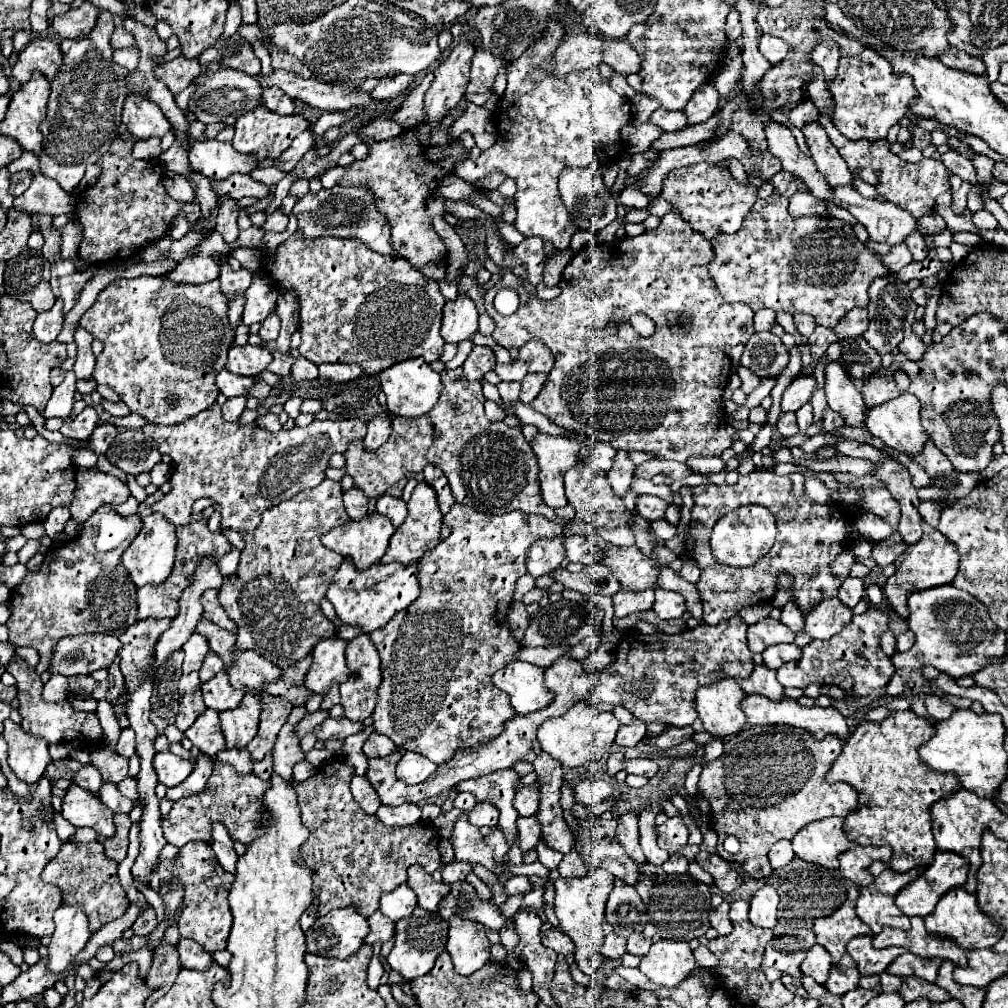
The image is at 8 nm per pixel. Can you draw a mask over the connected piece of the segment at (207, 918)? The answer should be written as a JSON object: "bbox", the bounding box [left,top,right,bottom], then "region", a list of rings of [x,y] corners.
{"bbox":[169,841,233,953],"region":[[[189,841],[181,847],[175,861],[175,877],[169,881],[169,887],[183,887],[183,911],[179,913],[179,933],[181,937],[197,941],[205,951],[215,953],[227,947],[227,937],[231,931],[231,911],[227,903],[229,887],[233,883],[233,875],[221,871],[213,849],[203,841]]]}

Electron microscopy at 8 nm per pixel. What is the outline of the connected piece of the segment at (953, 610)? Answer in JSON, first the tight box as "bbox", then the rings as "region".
{"bbox":[891,585,1007,679],"region":[[[941,585],[935,589],[915,591],[907,597],[909,615],[907,627],[915,633],[915,643],[905,653],[891,655],[895,671],[923,671],[933,665],[953,679],[977,673],[987,665],[987,659],[1001,657],[1007,651],[1005,631],[997,629],[989,619],[987,607],[973,599],[967,591],[959,591],[953,585]]]}

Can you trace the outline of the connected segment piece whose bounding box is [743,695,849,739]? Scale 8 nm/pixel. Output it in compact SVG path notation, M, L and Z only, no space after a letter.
M747 695L743 701L743 711L747 713L747 723L749 725L791 725L809 731L815 739L823 739L825 735L837 735L845 739L849 735L849 727L845 723L845 717L835 709L835 707L801 707L793 699L781 699L781 701L771 701L765 699L763 695Z

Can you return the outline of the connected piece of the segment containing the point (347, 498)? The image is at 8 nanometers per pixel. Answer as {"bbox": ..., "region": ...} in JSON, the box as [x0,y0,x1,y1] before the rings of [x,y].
{"bbox":[343,487,367,521],"region":[[[353,487],[347,493],[343,493],[343,505],[345,505],[347,515],[355,521],[355,519],[361,519],[367,511],[367,497],[363,491]]]}

